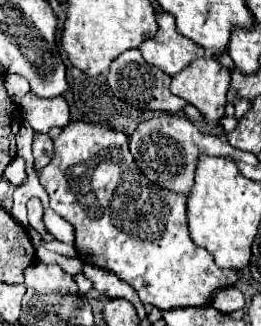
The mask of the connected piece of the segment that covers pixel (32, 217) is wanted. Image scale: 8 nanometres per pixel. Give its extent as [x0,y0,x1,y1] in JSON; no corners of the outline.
[26,198,54,240]

